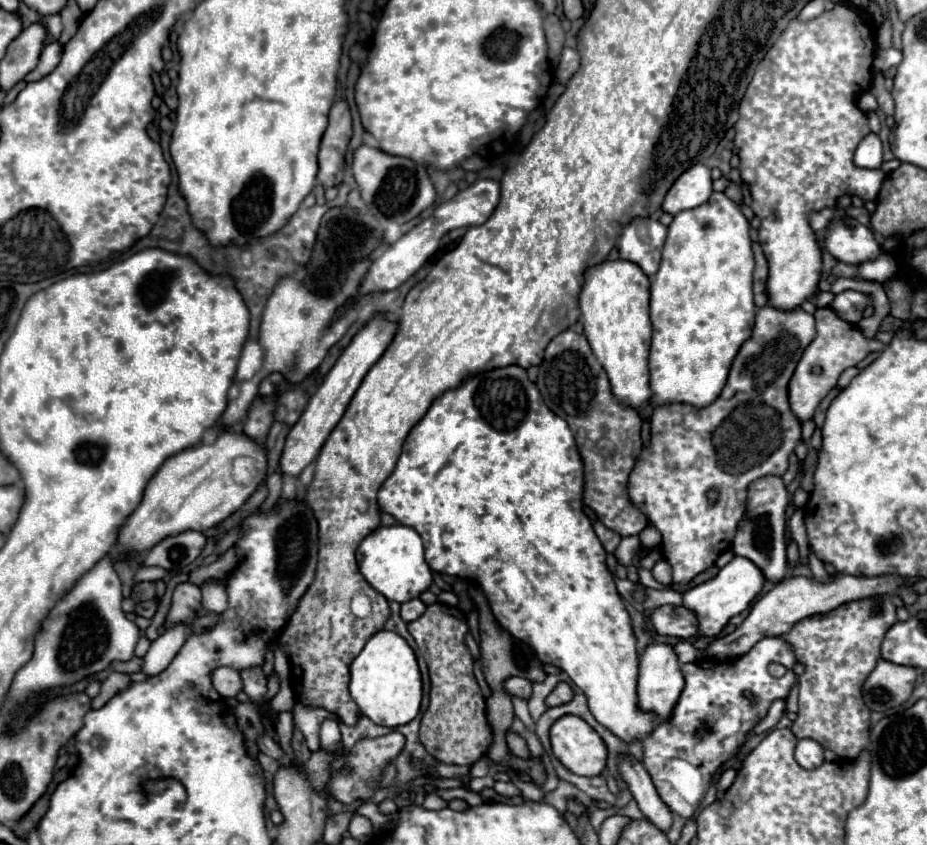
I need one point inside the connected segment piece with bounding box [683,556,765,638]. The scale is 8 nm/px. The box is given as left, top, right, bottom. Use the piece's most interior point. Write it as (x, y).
(715, 602)

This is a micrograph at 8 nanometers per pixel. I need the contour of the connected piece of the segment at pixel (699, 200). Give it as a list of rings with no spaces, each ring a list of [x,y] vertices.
[[[705,164],[691,166],[685,174],[677,178],[677,182],[671,186],[671,190],[665,196],[663,202],[663,212],[675,216],[683,210],[693,210],[709,200],[713,194],[711,188],[711,170]]]

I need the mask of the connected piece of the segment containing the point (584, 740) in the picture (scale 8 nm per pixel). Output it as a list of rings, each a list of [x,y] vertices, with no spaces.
[[[563,716],[551,726],[551,748],[559,762],[581,776],[597,776],[605,770],[607,748],[601,736],[579,716]]]

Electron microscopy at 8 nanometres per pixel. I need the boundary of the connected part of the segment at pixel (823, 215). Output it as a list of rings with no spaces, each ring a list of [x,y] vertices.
[[[823,208],[823,210],[819,210],[819,212],[811,212],[811,214],[809,214],[809,226],[811,226],[815,232],[825,230],[827,224],[829,224],[829,220],[833,218],[834,210],[834,208]]]

